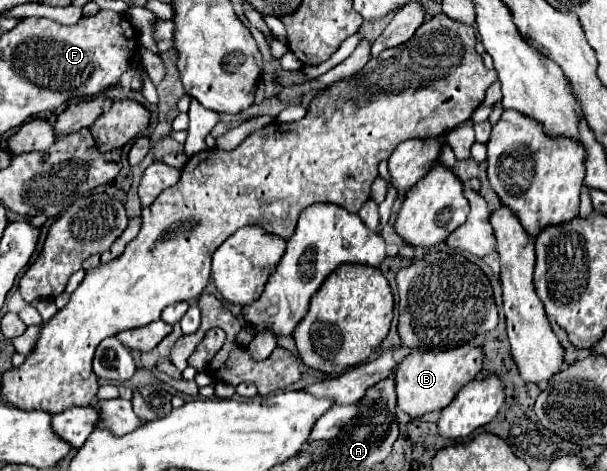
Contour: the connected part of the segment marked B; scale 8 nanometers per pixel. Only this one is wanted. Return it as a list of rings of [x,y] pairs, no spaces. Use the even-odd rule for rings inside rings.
[[[465,345],[451,351],[411,351],[405,361],[397,367],[395,381],[397,381],[397,405],[403,413],[417,419],[425,413],[439,411],[449,405],[449,401],[455,397],[455,391],[461,389],[461,385],[473,381],[477,373],[481,371],[481,359],[483,353],[479,347]]]

